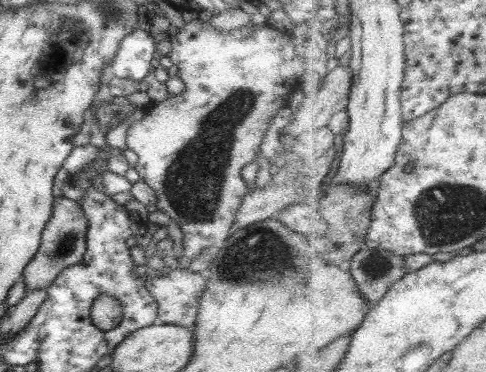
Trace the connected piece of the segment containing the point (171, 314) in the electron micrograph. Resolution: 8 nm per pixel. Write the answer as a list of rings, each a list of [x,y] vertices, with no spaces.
[[[188,269],[170,270],[164,276],[144,280],[146,291],[157,305],[156,324],[179,325],[190,330],[196,321],[205,275]]]

